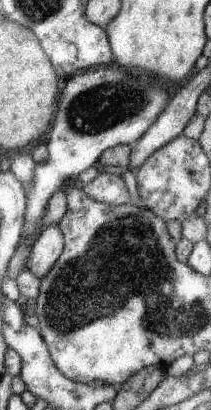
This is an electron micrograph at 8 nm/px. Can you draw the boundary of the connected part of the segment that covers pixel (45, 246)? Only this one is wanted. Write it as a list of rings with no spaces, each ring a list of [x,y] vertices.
[[[58,223],[43,228],[30,246],[27,270],[39,278],[43,277],[58,260],[63,246],[63,234]]]

